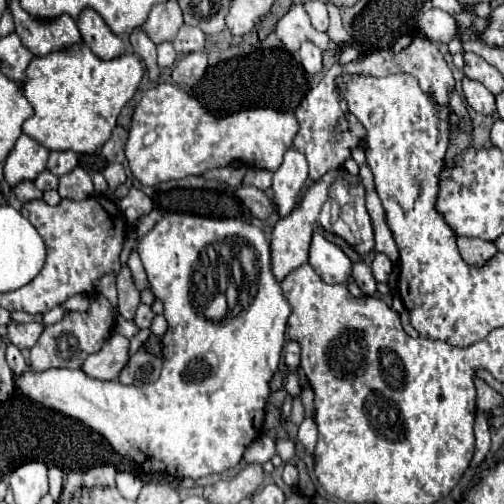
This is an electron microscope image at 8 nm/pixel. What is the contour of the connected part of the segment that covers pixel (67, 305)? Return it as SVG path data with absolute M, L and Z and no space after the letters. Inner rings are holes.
M78 294L64 302L61 307L64 307L68 311L84 312L88 310L89 305L89 297L84 294Z

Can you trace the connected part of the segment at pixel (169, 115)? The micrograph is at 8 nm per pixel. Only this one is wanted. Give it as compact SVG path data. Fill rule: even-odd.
M158 83L144 93L134 111L126 143L126 159L132 175L142 185L158 185L162 181L202 175L208 169L232 161L246 161L252 167L276 171L296 133L298 121L294 119L294 113L258 107L228 117L214 117L178 85Z

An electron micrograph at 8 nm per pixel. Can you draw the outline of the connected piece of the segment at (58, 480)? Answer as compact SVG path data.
M52 467L48 471L48 477L50 477L50 495L54 501L60 499L60 493L62 493L62 481L64 481L64 473L58 469L58 467Z

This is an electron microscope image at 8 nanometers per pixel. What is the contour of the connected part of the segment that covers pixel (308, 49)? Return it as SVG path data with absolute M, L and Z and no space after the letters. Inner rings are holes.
M310 41L302 43L298 57L300 57L300 63L310 77L314 77L322 71L322 51L314 43L310 43Z

